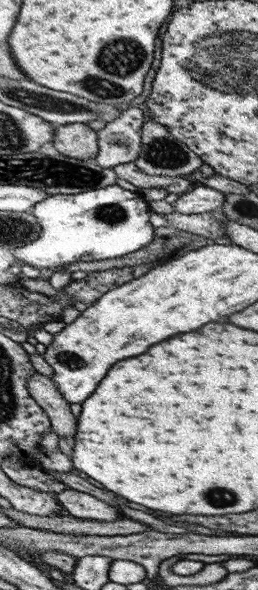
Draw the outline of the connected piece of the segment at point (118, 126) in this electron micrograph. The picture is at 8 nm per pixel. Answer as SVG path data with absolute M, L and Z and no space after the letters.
M132 106L122 110L119 117L113 118L113 121L105 122L103 128L97 130L97 155L94 155L95 165L109 168L121 163L133 162L137 158L141 149L141 124L146 120L145 112L142 106Z

